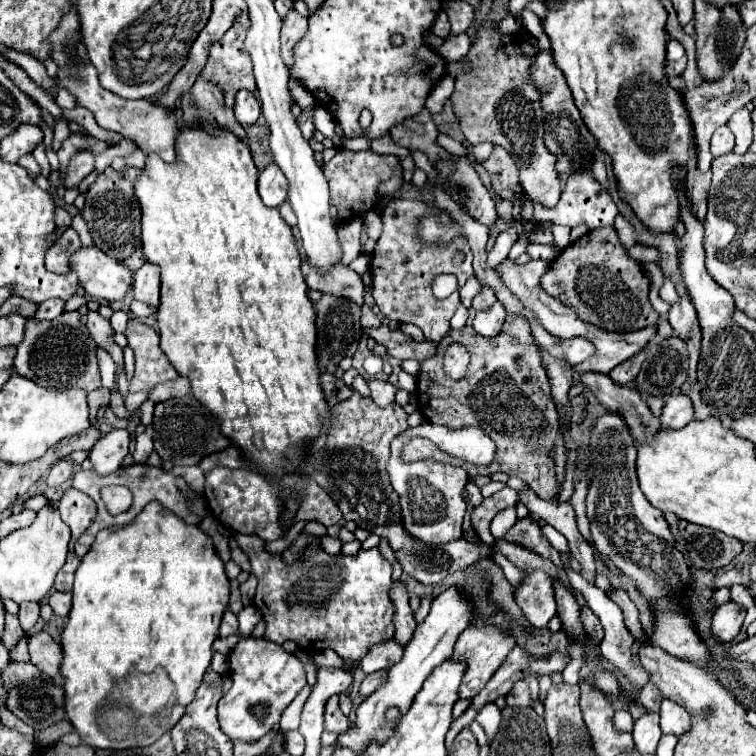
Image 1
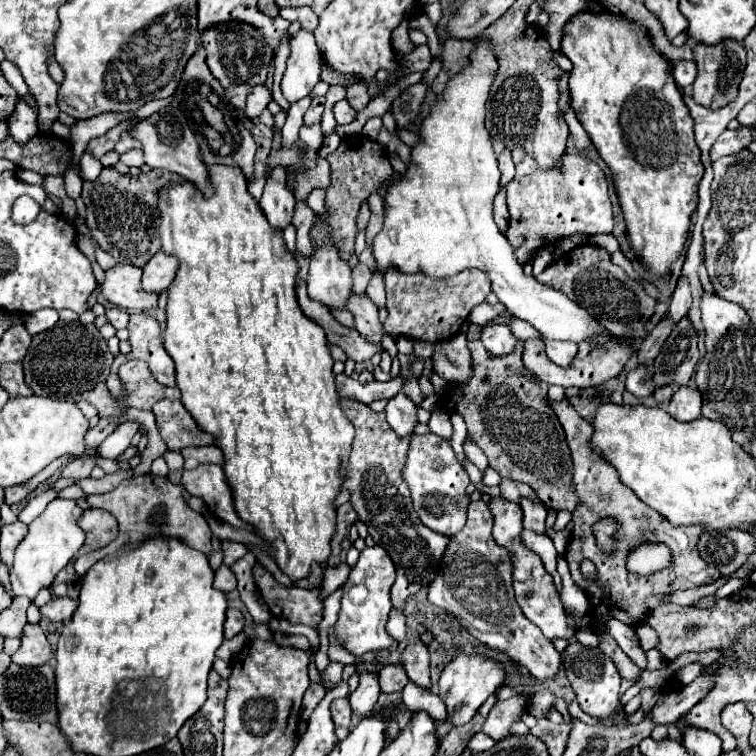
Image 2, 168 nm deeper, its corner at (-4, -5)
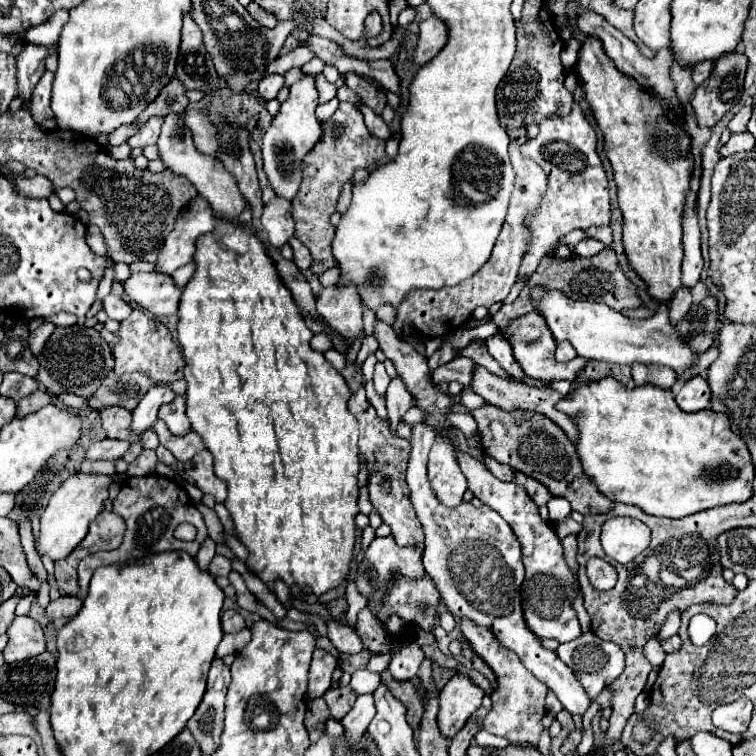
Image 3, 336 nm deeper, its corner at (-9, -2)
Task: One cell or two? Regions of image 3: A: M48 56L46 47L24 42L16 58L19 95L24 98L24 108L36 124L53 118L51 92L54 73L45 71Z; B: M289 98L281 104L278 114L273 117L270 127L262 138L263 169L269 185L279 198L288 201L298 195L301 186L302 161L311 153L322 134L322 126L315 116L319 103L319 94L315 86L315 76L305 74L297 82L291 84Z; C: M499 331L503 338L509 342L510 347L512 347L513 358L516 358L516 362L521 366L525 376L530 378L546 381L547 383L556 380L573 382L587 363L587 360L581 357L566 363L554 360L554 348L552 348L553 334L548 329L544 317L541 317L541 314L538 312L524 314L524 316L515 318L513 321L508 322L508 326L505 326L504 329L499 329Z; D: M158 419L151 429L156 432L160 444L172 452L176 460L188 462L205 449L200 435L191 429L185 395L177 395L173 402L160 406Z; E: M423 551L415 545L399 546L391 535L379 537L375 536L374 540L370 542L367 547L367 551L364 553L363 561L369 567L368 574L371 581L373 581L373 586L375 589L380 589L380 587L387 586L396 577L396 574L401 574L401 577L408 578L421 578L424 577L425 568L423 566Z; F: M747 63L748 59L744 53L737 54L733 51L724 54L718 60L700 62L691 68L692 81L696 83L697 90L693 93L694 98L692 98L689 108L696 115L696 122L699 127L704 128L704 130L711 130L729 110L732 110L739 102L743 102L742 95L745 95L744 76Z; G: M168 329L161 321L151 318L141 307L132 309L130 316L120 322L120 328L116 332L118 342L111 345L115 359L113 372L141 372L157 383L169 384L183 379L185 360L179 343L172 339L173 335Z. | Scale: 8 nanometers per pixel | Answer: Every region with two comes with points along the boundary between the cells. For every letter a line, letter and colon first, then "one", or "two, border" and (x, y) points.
A: two, border (44, 70), (31, 91), (26, 107)
B: one
C: one
D: two, border (159, 419), (176, 435), (181, 435), (190, 428)
E: one
F: two, border (714, 61), (709, 76), (697, 85)
G: one

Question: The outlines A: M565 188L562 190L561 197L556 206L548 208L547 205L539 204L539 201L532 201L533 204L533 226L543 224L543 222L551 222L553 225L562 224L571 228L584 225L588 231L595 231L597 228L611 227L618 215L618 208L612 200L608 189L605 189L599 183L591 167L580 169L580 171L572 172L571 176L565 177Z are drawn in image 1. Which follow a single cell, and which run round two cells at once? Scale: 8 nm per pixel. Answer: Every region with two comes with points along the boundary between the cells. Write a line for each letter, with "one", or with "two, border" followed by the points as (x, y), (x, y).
A: one

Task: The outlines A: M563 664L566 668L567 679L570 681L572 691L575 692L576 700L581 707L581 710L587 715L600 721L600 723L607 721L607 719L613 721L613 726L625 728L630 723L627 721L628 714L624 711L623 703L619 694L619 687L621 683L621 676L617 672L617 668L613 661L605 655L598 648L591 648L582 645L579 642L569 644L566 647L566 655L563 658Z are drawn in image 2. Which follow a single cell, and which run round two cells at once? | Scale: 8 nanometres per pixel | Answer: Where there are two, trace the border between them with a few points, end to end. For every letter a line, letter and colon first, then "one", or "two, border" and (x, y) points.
A: one

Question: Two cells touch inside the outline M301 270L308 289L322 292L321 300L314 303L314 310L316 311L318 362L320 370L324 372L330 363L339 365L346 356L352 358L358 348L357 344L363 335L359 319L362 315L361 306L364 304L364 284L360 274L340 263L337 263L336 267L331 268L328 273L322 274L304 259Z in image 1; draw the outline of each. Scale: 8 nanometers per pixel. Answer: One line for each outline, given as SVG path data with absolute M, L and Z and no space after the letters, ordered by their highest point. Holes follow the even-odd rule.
M304 259L301 270L308 289L319 290L322 294L340 296L340 299L349 300L360 307L363 306L364 284L361 275L348 266L337 263L331 271L322 274Z
M327 293L322 294L320 299L314 303L318 342L316 349L320 370L324 372L330 363L339 365L346 356L349 358L354 356L363 330L359 321L362 315L360 306L349 302L349 300L340 299L340 296L327 295Z

